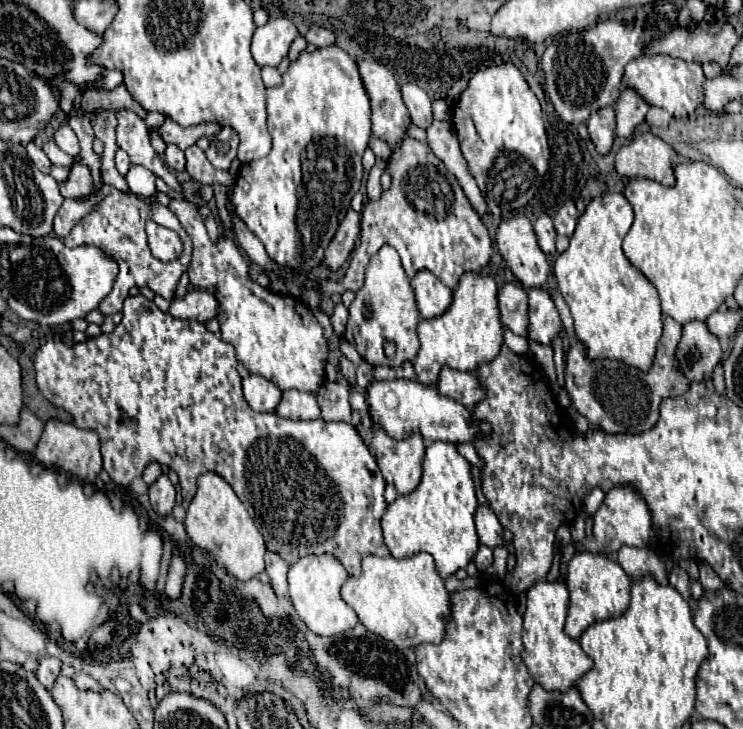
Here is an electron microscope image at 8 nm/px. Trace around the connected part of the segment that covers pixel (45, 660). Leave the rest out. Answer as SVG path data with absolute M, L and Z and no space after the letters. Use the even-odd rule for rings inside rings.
M42 657L38 661L38 669L36 669L36 677L38 681L50 689L54 685L54 679L60 675L60 661L54 657Z

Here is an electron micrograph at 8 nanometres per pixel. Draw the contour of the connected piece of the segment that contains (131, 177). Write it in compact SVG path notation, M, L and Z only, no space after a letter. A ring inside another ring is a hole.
M130 165L128 173L126 173L130 191L138 192L138 195L150 197L150 199L154 199L154 195L156 195L155 180L156 176L142 165Z

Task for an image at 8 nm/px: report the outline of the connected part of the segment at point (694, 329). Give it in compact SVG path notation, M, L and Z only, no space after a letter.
M690 321L684 325L682 341L678 343L678 361L690 383L712 375L718 361L722 361L720 341L710 335L702 321Z

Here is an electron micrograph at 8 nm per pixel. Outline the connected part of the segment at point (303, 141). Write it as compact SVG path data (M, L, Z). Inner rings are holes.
M330 45L330 47L320 47L312 53L308 51L302 51L298 55L296 61L290 63L288 71L282 75L284 81L280 87L274 87L274 89L268 89L266 95L268 95L268 129L270 129L270 135L272 135L272 151L262 157L262 159L256 159L256 161L250 161L246 165L242 165L240 173L238 173L238 179L236 179L236 185L230 193L230 203L234 205L234 213L236 217L240 217L246 227L264 243L268 255L282 267L288 267L288 269L296 269L300 273L308 273L312 271L314 267L318 267L322 261L324 261L324 253L340 225L340 219L344 217L344 213L350 209L350 201L354 197L354 193L360 189L360 181L362 181L362 153L364 149L368 147L368 139L370 139L370 101L368 101L368 95L366 95L366 89L362 87L362 79L358 75L358 67L356 67L356 61L346 53L342 51L340 47L336 45Z

